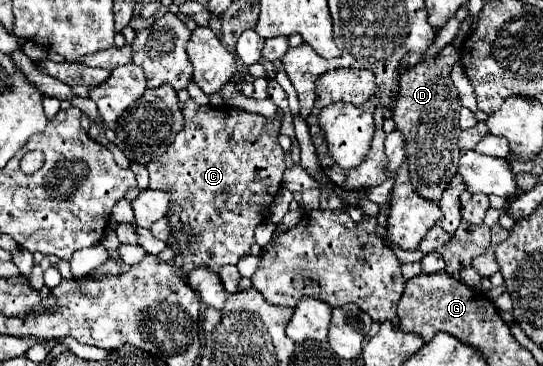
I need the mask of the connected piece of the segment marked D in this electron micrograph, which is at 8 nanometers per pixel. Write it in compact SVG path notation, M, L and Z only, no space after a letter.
M448 45L440 57L432 57L428 61L420 61L412 69L406 69L400 79L398 79L398 91L396 91L396 101L392 105L392 121L396 123L396 131L402 133L404 137L404 151L408 159L408 171L410 171L410 183L414 185L416 193L428 201L440 201L444 189L448 187L450 179L458 173L458 159L460 159L460 149L458 149L458 137L460 137L460 99L458 91L450 79L450 71L458 61L458 50Z

